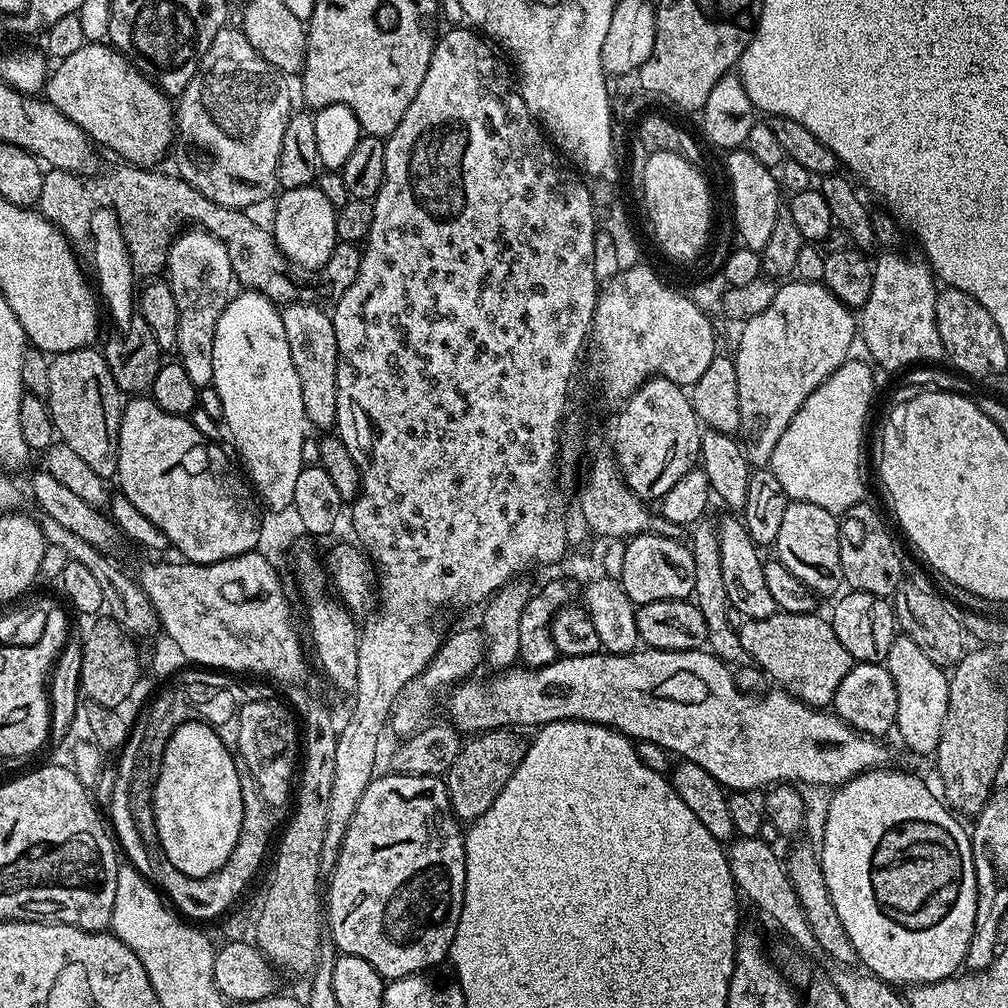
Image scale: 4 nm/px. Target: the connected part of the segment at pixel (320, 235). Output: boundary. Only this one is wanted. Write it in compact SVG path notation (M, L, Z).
M319 186L285 188L279 193L280 205L276 217L270 223L270 231L276 237L276 245L293 264L309 270L323 269L338 243L336 238L336 210L330 206L326 194Z

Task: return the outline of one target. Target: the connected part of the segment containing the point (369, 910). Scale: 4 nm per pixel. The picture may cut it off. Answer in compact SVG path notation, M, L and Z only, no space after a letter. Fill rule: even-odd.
M387 774L387 775L388 775L388 776L380 776L380 775L377 775L377 776L376 776L376 777L375 777L375 778L373 778L373 779L372 779L372 780L371 780L371 781L370 781L370 782L369 782L369 785L368 785L368 786L366 786L366 790L365 790L365 792L364 792L364 793L363 793L363 794L362 794L362 796L361 796L361 798L360 798L360 801L359 801L359 802L358 802L358 806L357 806L357 809L356 809L356 810L354 810L354 814L353 814L353 817L352 817L352 818L350 818L350 824L349 824L349 828L348 828L348 829L347 829L347 830L346 830L346 834L345 834L345 838L344 838L344 841L343 841L343 842L342 842L342 844L341 844L341 850L340 850L340 853L339 853L339 854L338 854L338 858L337 858L337 864L336 864L336 865L335 865L335 866L334 866L334 868L333 868L333 870L332 870L332 872L331 872L331 875L330 875L330 879L329 879L329 880L328 880L328 881L330 881L330 882L329 882L329 884L328 884L328 881L327 881L327 884L326 884L326 928L327 928L327 931L328 931L328 932L329 932L329 930L330 930L330 931L332 931L332 935L330 935L330 940L331 940L331 942L332 942L332 944L334 944L334 945L335 945L335 946L336 946L336 948L337 948L337 949L339 949L339 951L340 951L340 952L341 952L341 953L343 953L343 955L345 955L345 956L357 956L357 957L358 957L358 958L366 958L366 962L370 962L370 966L374 966L374 970L378 970L378 974L379 974L379 975L380 975L380 976L382 976L382 977L384 977L384 979L385 979L385 981L388 981L388 982L391 982L391 981L393 981L393 980L401 980L401 978L403 978L403 977L404 977L404 976L415 976L415 975L417 975L417 974L424 974L424 973L427 973L427 972L428 972L428 971L429 971L429 970L432 970L432 969L428 969L428 968L432 968L432 967L434 967L434 966L435 966L435 964L440 964L440 963L442 963L442 962L443 962L443 963L445 963L445 961L447 961L447 960L448 960L448 951L449 951L449 950L450 950L450 946L451 946L451 945L452 945L452 943L453 943L453 942L454 942L454 930L458 930L458 922L459 922L459 921L460 921L460 915L461 915L461 914L462 914L462 906L463 906L463 905L464 905L464 887L465 887L465 886L466 886L466 862L465 862L465 861L464 861L464 837L465 837L465 833L464 833L464 832L463 832L463 831L462 831L462 824L461 824L461 821L459 821L459 820L457 820L457 819L456 819L456 815L454 815L454 814L453 814L453 812L452 812L452 807L451 807L451 806L450 806L450 798L449 798L449 797L448 797L448 786L447 786L447 783L445 783L445 781L444 781L444 780L443 780L443 779L441 779L441 777L438 777L438 776L406 776L406 775L403 775L403 774Z

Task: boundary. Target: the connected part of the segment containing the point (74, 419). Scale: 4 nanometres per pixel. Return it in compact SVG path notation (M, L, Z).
M90 347L57 352L51 357L49 376L46 403L59 439L70 446L70 450L74 450L74 454L78 454L78 458L82 458L82 462L94 470L94 474L105 478L115 477L122 393L110 374L103 351Z

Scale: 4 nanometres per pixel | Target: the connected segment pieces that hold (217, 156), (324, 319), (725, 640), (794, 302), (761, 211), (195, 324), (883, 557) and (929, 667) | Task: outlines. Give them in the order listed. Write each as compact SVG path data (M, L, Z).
M225 26L210 42L210 50L200 60L196 73L190 78L186 90L178 97L175 109L176 134L174 137L174 156L176 168L181 180L194 186L206 198L218 206L252 210L272 191L278 188L276 171L278 158L282 154L282 134L294 115L292 92L288 89L289 77L279 72L250 42L239 27Z
M292 302L282 313L290 355L301 382L305 418L313 429L328 430L335 425L338 410L338 342L334 338L331 315L323 310L316 302Z
M705 518L691 525L692 540L690 547L694 558L694 590L692 596L698 610L702 612L702 617L706 620L706 648L713 652L718 659L735 669L734 675L741 685L748 690L756 690L762 681L762 673L750 657L740 641L740 634L737 628L730 626L727 617L729 602L726 598L726 585L722 582L722 554L718 554L718 534L716 533L718 524L715 519Z
M793 279L791 282L781 283L776 289L770 306L766 306L766 310L762 310L762 314L754 314L749 320L743 321L741 328L744 329L740 332L740 341L736 344L736 352L734 351L738 370L738 414L740 415L738 440L744 449L744 455L748 458L749 465L766 468L771 465L774 446L778 446L778 438L782 438L782 434L786 434L786 426L790 426L790 418L794 418L794 414L798 414L802 402L806 402L806 398L810 398L810 394L814 394L814 390L818 390L818 386L822 386L822 382L826 382L826 378L830 374L834 374L834 370L838 370L838 366L842 366L844 361L849 359L851 352L848 351L852 348L852 339L855 341L858 336L858 320L853 309L838 302L838 298L834 298L834 294L830 294L830 290L824 283L811 284L805 280Z
M732 150L728 156L728 184L732 187L732 216L736 219L739 243L745 248L761 253L773 233L774 224L782 205L782 185L777 173L762 166L754 154L746 150Z
M199 226L193 229L193 232L181 231L173 239L172 246L168 250L166 279L172 287L174 302L178 302L178 318L180 319L178 322L178 360L183 364L186 374L190 374L190 382L194 382L197 389L201 389L212 384L215 326L218 325L219 316L229 302L234 277L230 254L224 242Z
M861 502L847 508L839 517L839 522L838 554L842 558L844 584L857 592L891 597L905 579L904 556L900 553L891 530L884 525L883 518L868 502Z
M903 634L897 635L891 644L884 665L898 690L895 731L900 732L901 742L912 752L935 753L942 734L942 722L946 719L949 675L931 662L913 639Z

